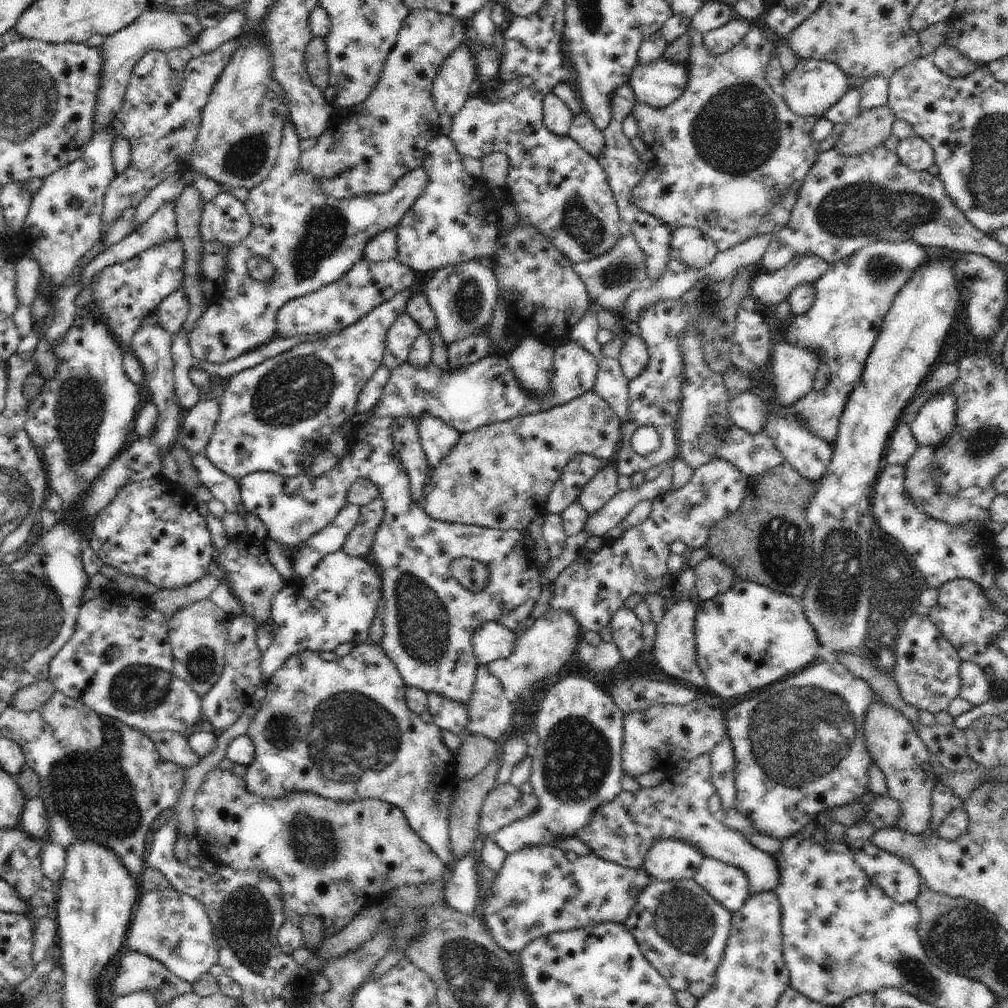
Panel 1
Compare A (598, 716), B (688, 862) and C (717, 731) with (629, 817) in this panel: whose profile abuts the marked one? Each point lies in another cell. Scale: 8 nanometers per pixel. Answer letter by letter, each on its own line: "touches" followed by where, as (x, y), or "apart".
A: touches (597, 809)
B: touches (676, 840)
C: touches (699, 755)

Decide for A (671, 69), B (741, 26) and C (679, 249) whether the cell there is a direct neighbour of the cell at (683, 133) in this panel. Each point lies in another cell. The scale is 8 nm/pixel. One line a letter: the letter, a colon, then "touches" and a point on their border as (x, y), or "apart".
A: touches (675, 99)
B: touches (725, 51)
C: touches (701, 231)

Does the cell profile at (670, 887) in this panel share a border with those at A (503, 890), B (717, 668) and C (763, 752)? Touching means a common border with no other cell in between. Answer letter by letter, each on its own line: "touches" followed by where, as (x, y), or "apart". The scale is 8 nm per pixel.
A: touches (636, 900)
B: apart
C: apart

